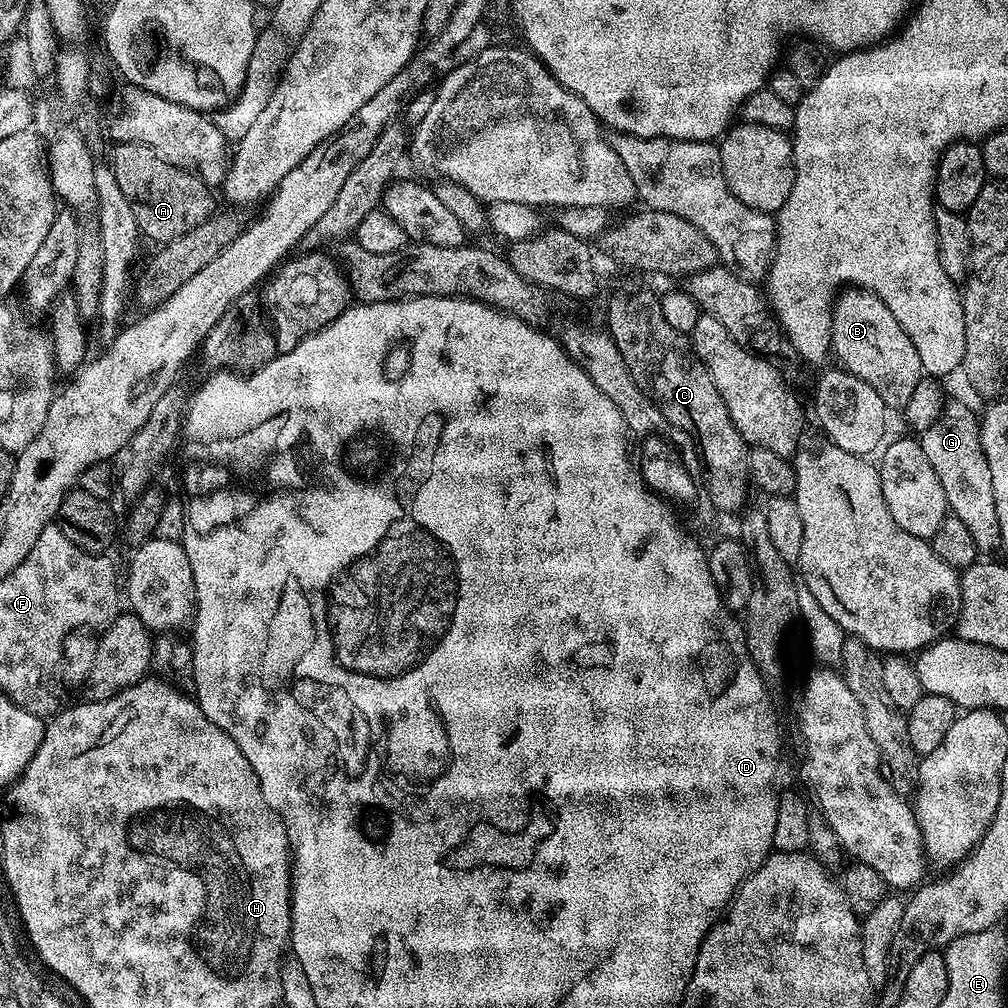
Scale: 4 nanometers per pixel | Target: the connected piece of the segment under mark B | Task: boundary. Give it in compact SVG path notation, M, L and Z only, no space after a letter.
M849 287L841 291L832 306L832 346L831 351L841 360L843 371L862 378L882 398L885 409L903 410L914 394L914 386L922 379L922 369L918 350L906 334L904 327L890 314L890 306L882 302L875 292L865 292L862 288Z

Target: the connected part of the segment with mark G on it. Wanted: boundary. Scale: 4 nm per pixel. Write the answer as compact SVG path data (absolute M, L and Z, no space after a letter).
M962 401L945 403L944 413L926 431L918 436L942 490L946 490L946 502L951 515L958 517L970 530L977 549L984 554L1000 548L998 510L994 507L994 482L990 482L990 466L980 441L980 421Z

